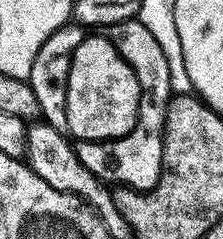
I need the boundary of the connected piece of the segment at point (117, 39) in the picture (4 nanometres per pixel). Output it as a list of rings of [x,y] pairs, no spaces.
[[[138,19],[106,26],[105,36],[115,44],[133,69],[140,84],[139,118],[131,133],[109,141],[80,141],[74,146],[77,159],[100,181],[111,187],[126,187],[132,191],[150,191],[163,174],[163,132],[167,123],[167,108],[173,96],[170,87],[168,60],[152,32]]]

